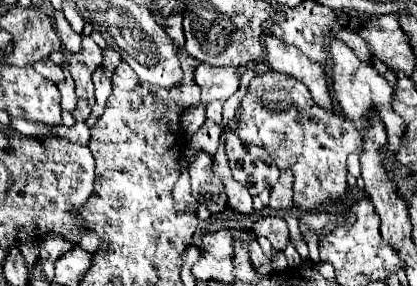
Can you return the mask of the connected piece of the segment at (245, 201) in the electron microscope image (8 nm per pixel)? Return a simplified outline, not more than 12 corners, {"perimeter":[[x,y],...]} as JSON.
{"perimeter":[[225,181],[229,207],[251,215],[253,199],[241,183]]}

